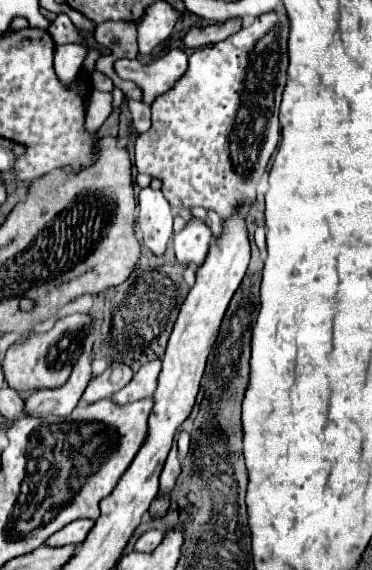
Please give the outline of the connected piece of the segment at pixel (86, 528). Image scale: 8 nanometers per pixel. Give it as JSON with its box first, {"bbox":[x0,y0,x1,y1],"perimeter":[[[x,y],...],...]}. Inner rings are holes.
{"bbox":[47,519,95,547],"perimeter":[[[75,519],[75,521],[71,521],[69,525],[65,525],[63,529],[59,529],[57,533],[53,533],[53,535],[47,539],[47,545],[49,545],[49,547],[81,545],[93,525],[95,525],[95,521],[91,521],[91,519]]]}

